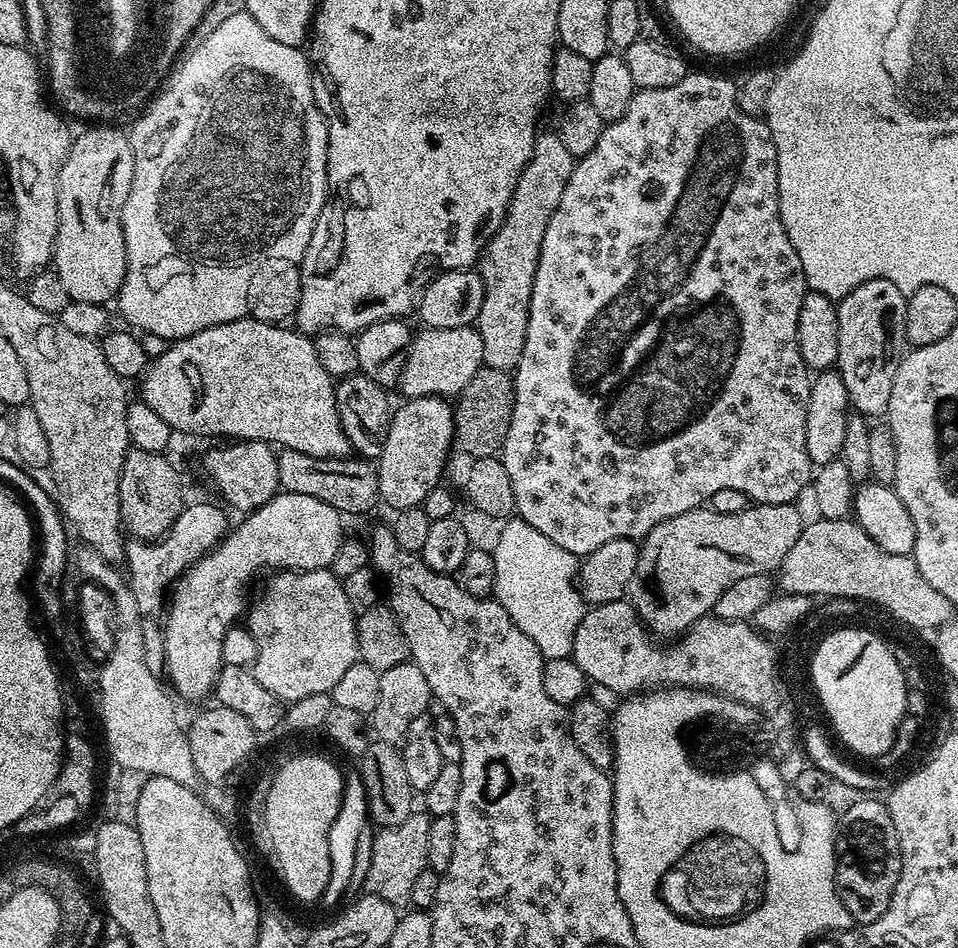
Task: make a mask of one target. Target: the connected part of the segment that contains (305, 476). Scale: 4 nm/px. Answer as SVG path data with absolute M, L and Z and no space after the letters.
M283 449L277 455L278 478L280 487L285 492L294 494L310 494L310 498L318 498L330 506L334 506L342 514L348 512L352 516L360 516L371 510L375 504L381 503L380 487L376 477L376 468L364 458L314 458L310 454L302 454L298 450Z

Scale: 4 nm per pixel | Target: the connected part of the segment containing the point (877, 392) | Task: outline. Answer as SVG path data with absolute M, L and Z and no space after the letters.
M885 280L862 282L858 286L854 286L854 290L850 290L850 294L843 296L837 303L838 358L835 367L839 371L842 382L846 382L849 405L865 418L883 417L887 413L892 379L897 366L900 365L902 349L906 344L904 323L906 322L907 305L906 293L898 290L898 286L894 286L894 282L886 282Z

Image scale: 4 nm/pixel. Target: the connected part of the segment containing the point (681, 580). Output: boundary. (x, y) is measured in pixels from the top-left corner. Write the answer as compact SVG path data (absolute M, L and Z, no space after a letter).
M795 503L756 504L738 514L718 514L710 506L701 506L686 514L666 518L666 522L651 528L640 544L638 566L627 590L645 628L656 638L679 638L694 622L715 609L726 586L738 582L738 578L750 578L750 574L775 573L786 554L790 554L790 546L798 542L802 519L800 520L800 512L796 507Z

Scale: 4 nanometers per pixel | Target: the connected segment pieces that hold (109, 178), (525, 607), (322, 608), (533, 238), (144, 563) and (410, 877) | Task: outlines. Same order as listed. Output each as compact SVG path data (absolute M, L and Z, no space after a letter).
M88 126L81 136L77 135L68 147L68 153L64 159L62 170L58 174L58 234L56 235L56 246L52 249L51 263L54 265L54 274L66 286L66 294L69 300L78 302L94 302L95 304L107 305L108 300L115 301L120 295L120 288L126 278L126 242L124 241L124 231L120 221L120 211L124 208L126 198L130 194L130 182L134 182L134 168L136 167L136 154L134 144L131 139L128 140L114 126Z
M508 518L503 521L504 529L496 540L496 545L491 545L490 551L494 558L494 578L496 586L494 599L500 603L510 614L514 626L538 646L545 660L554 658L569 658L572 655L574 630L578 630L578 622L582 622L586 605L580 597L578 587L578 557L570 554L570 550L562 550L558 542L550 542L542 530L534 530L525 520Z
M315 568L309 572L280 570L269 576L272 577L257 596L255 593L246 612L248 632L256 643L254 671L258 682L281 702L307 698L309 694L331 693L343 672L358 659L357 613L350 606L350 598L346 598L343 579L328 568Z
M541 131L537 135L530 162L526 162L514 186L506 218L488 241L478 261L478 271L484 283L484 297L474 327L482 338L485 365L494 370L511 373L522 358L542 238L546 238L546 226L550 226L550 218L554 210L558 210L558 202L562 198L562 190L566 190L573 163L570 150L562 146L555 131Z
M185 503L167 536L161 536L155 542L128 542L124 545L123 563L128 564L126 576L132 585L134 602L138 602L142 638L146 642L146 666L150 666L154 673L165 671L162 617L166 612L166 597L170 589L194 561L201 560L207 552L211 552L230 531L229 513L217 504Z
M413 810L406 822L398 822L398 826L379 829L373 838L373 854L363 887L373 896L386 898L386 902L397 906L407 905L410 901L410 889L418 874L422 874L422 870L428 867L426 834L429 830L430 817L424 810Z

